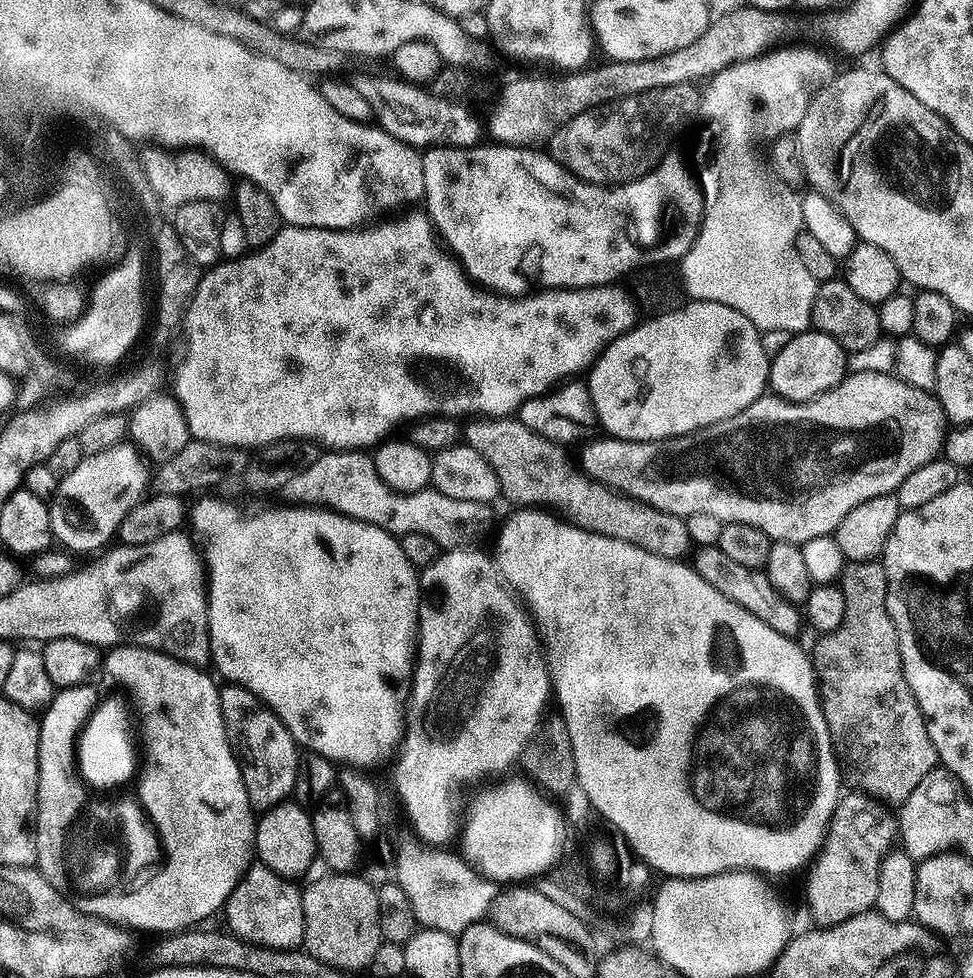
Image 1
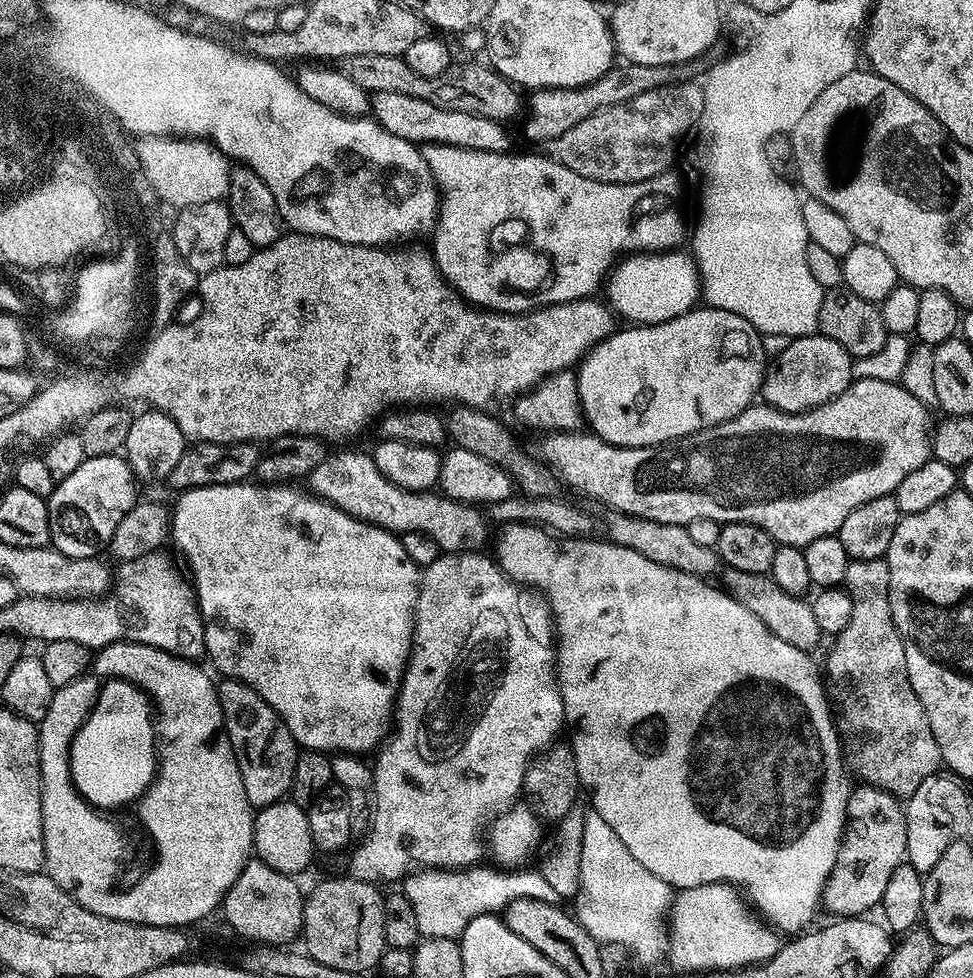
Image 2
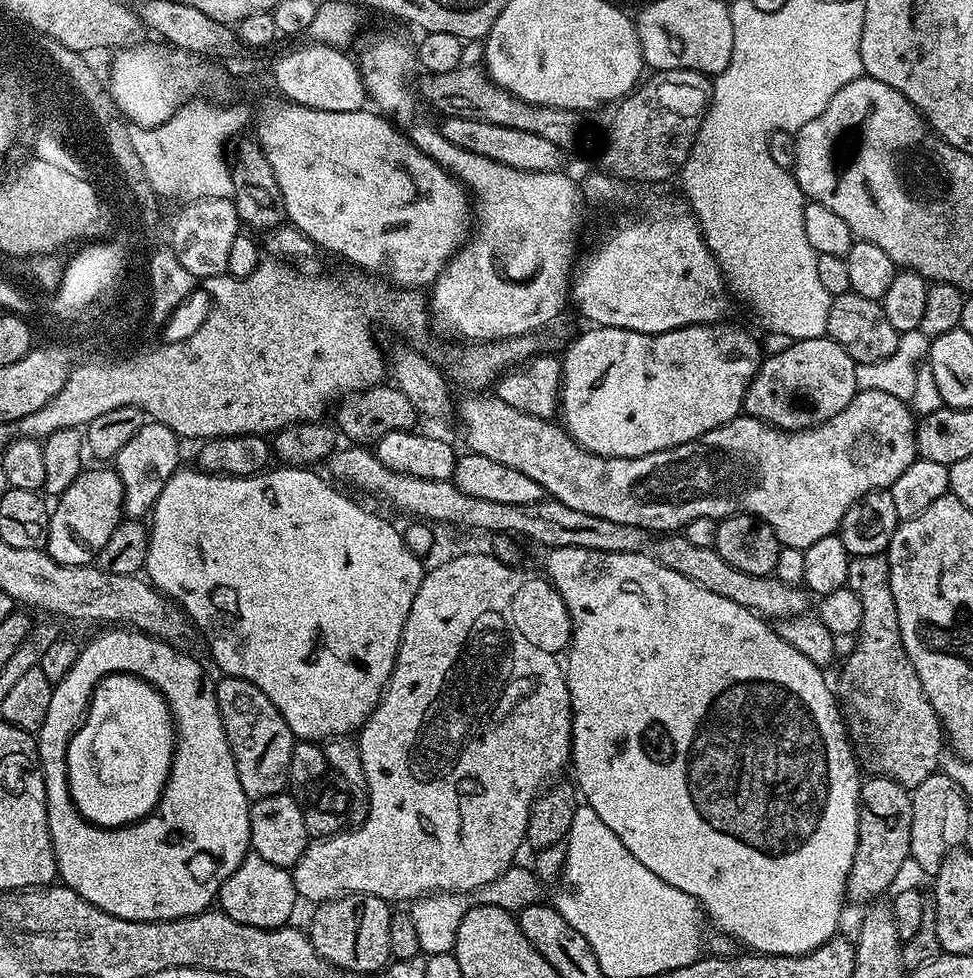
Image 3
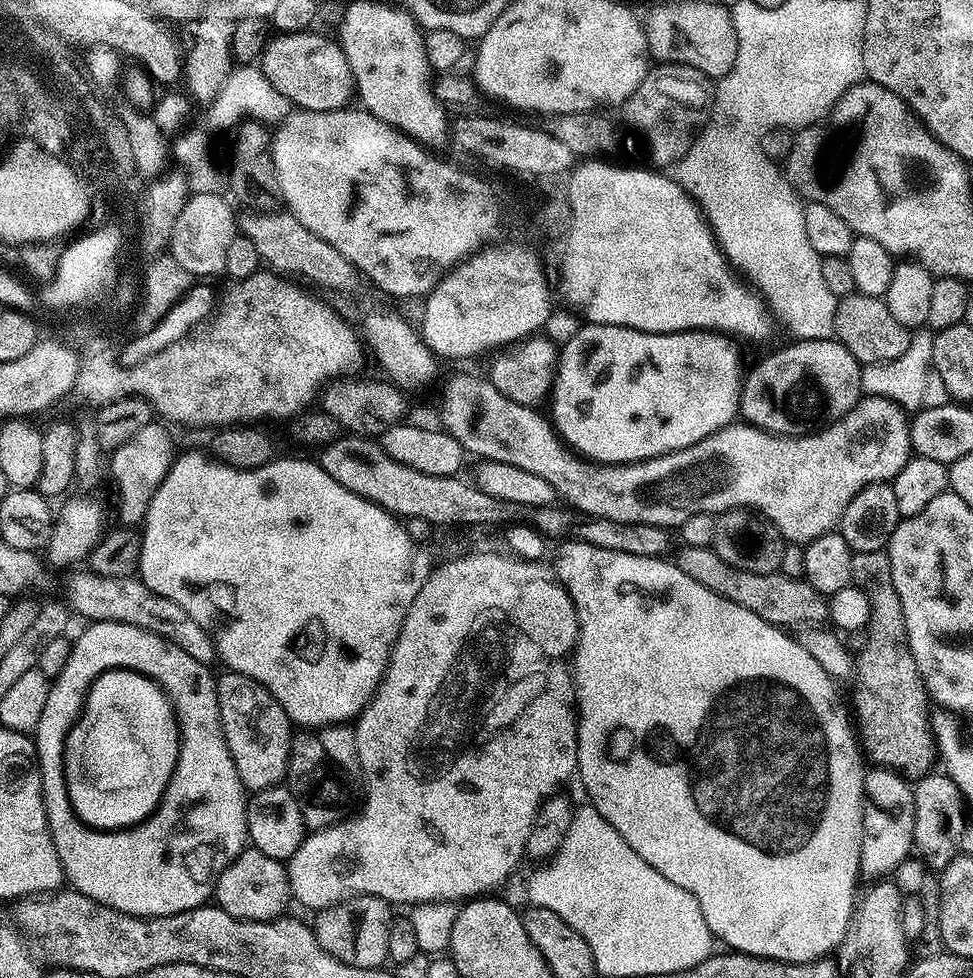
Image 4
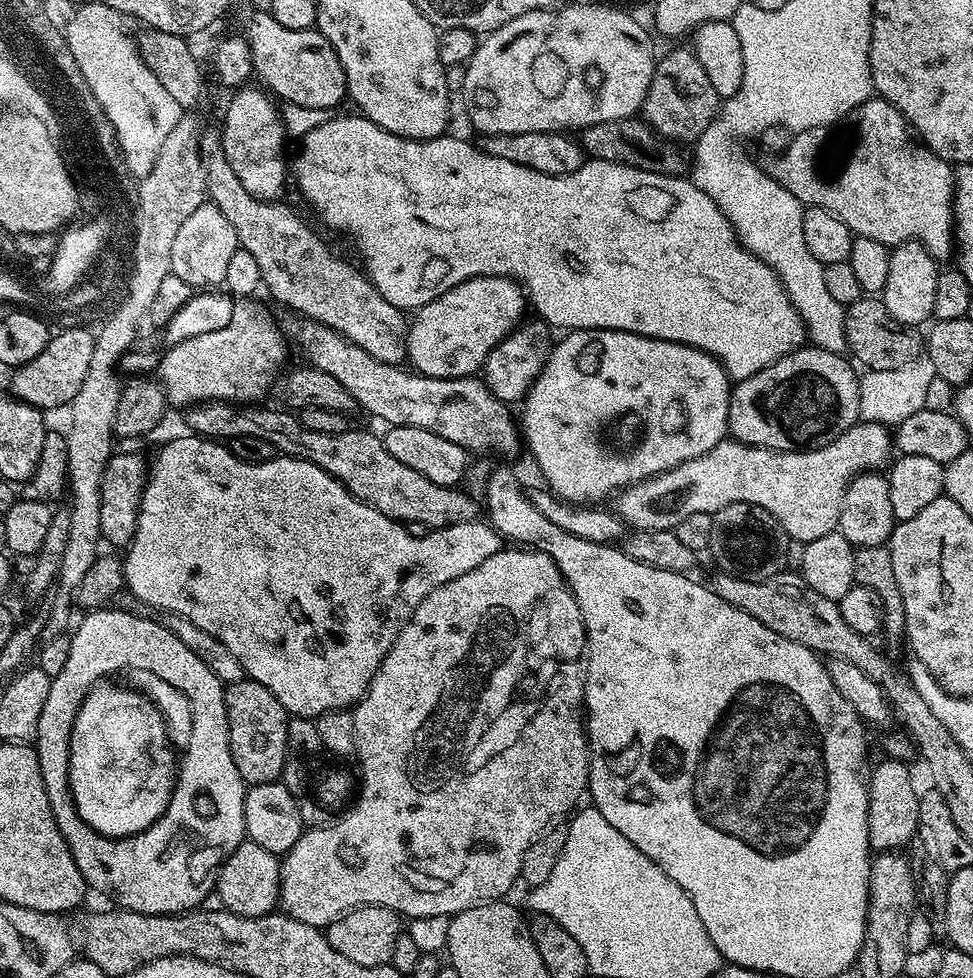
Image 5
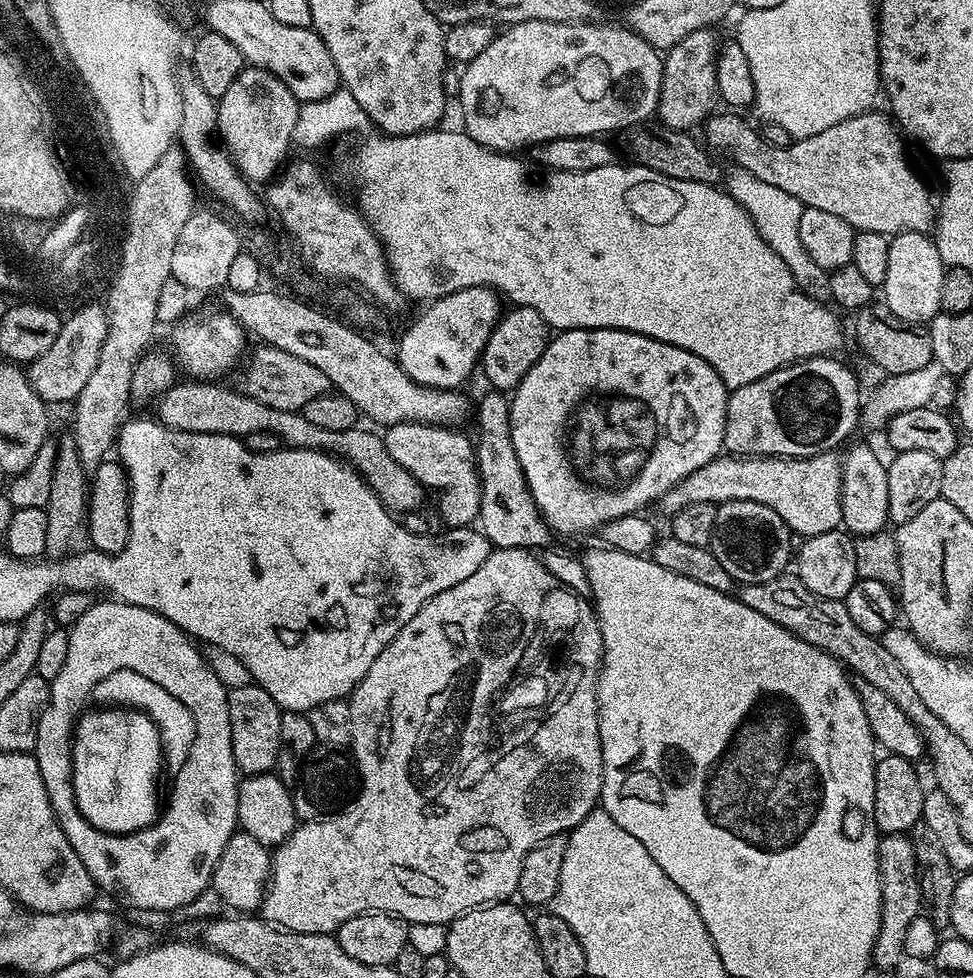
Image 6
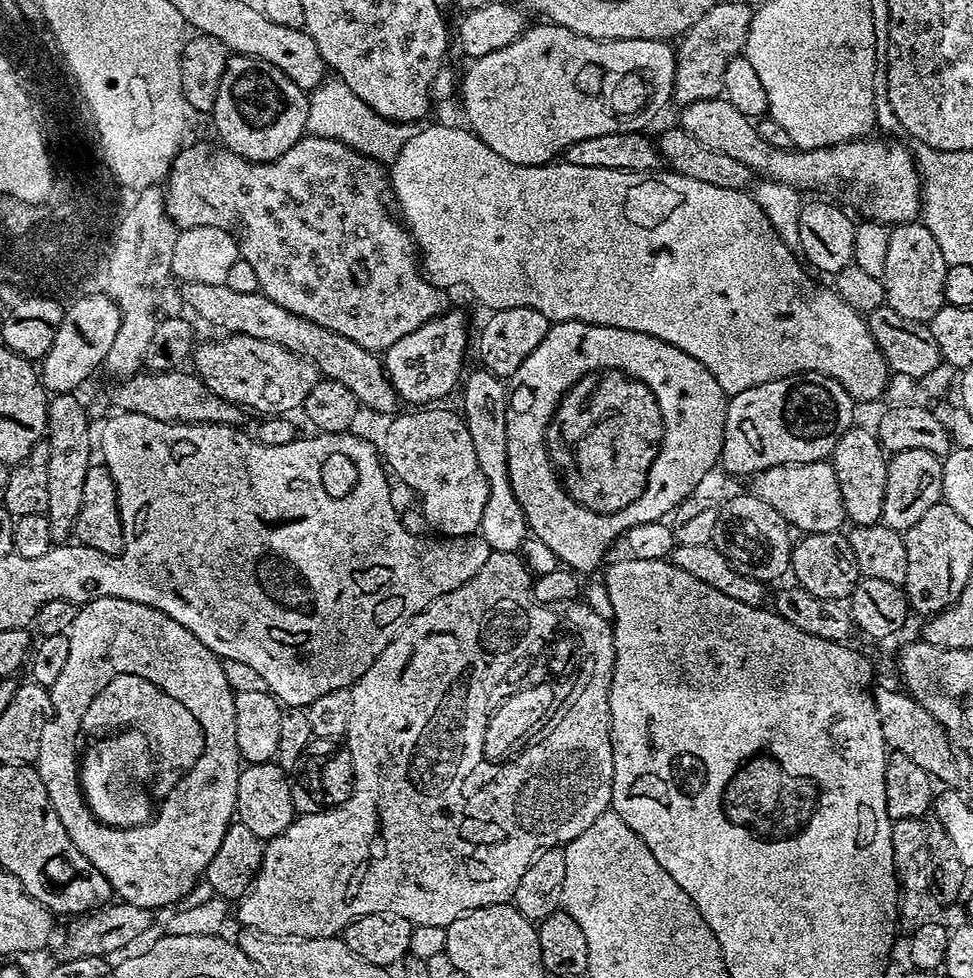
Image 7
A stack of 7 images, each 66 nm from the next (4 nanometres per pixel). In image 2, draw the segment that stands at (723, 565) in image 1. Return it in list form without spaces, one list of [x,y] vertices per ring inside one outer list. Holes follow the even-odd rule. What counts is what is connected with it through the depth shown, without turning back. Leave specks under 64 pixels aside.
[[[729,571],[727,575],[727,587],[731,596],[742,606],[746,606],[746,610],[750,610],[754,618],[758,618],[774,635],[782,638],[782,642],[803,652],[815,653],[815,648],[822,641],[822,633],[818,621],[814,619],[812,605],[807,599],[786,594],[786,590],[782,590],[782,586],[778,586],[778,582],[774,582],[768,574]]]

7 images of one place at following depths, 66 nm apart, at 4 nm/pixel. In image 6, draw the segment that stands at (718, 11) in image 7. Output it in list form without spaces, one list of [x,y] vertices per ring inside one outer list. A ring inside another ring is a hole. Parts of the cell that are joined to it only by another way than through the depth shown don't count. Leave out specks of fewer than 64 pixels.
[[[712,28],[694,30],[694,34],[686,34],[682,42],[667,49],[663,57],[664,73],[662,74],[662,90],[660,91],[660,106],[658,120],[665,124],[668,130],[692,130],[695,124],[703,125],[708,117],[713,115],[712,108],[718,104],[718,89],[716,87],[716,44],[715,31]]]

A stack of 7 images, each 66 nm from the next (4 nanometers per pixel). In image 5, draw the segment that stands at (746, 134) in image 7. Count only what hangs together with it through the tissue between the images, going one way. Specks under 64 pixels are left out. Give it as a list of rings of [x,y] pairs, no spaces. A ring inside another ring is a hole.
[[[870,98],[862,102],[853,112],[839,120],[836,124],[830,124],[827,128],[806,128],[797,131],[792,137],[790,146],[782,153],[773,155],[769,164],[766,164],[766,171],[772,179],[777,180],[794,198],[798,198],[800,203],[810,208],[821,208],[830,210],[856,236],[874,238],[874,242],[882,242],[889,246],[904,244],[907,240],[917,240],[919,244],[938,262],[944,262],[948,255],[954,252],[954,168],[948,161],[938,154],[934,154],[914,135],[909,123],[903,114],[897,110],[893,104],[879,98]]]

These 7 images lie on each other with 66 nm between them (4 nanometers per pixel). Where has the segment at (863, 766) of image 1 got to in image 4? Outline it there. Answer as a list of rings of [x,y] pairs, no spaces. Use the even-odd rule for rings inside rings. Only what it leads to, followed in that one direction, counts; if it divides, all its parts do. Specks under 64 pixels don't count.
[[[866,550],[853,552],[850,562],[852,584],[861,588],[870,598],[872,617],[866,629],[868,641],[864,644],[860,656],[858,652],[858,680],[860,676],[861,692],[854,704],[854,720],[858,725],[858,739],[862,752],[873,765],[881,768],[892,768],[905,778],[919,778],[933,771],[932,763],[938,760],[938,746],[932,734],[930,723],[930,695],[918,674],[914,654],[906,634],[906,618],[902,614],[902,598],[894,590],[894,574],[890,570],[890,558],[887,551]]]

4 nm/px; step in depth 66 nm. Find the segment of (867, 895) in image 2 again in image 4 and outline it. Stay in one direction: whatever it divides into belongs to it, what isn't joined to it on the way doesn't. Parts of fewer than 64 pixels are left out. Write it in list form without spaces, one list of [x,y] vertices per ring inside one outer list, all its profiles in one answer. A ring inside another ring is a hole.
[[[872,766],[864,773],[864,833],[860,855],[861,877],[878,878],[892,874],[913,855],[914,810],[916,794],[913,785],[892,768]]]

